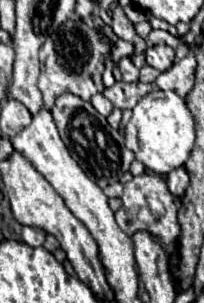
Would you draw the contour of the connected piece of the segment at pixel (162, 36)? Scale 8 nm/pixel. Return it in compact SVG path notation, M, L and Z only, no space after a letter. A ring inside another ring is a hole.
M152 30L152 32L148 34L146 42L148 42L148 46L166 44L166 46L172 46L172 48L176 48L176 46L180 44L180 40L178 40L178 38L174 38L174 36L172 36L170 32L166 32L166 30Z

